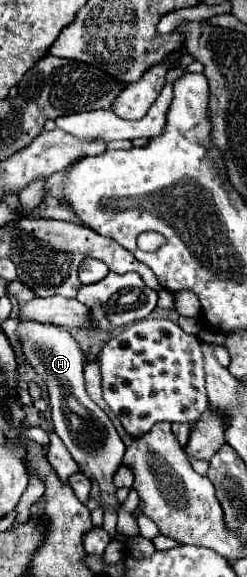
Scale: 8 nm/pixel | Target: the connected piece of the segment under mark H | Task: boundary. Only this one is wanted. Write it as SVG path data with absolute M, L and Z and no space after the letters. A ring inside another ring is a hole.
M19 321L19 337L27 361L35 367L39 379L45 381L47 385L55 433L69 449L73 461L79 465L79 471L91 483L97 483L105 507L111 509L113 513L119 513L121 503L115 497L117 487L113 485L113 475L123 461L125 445L117 435L111 419L85 393L85 379L83 379L85 357L77 341L57 325L41 325L33 321Z

